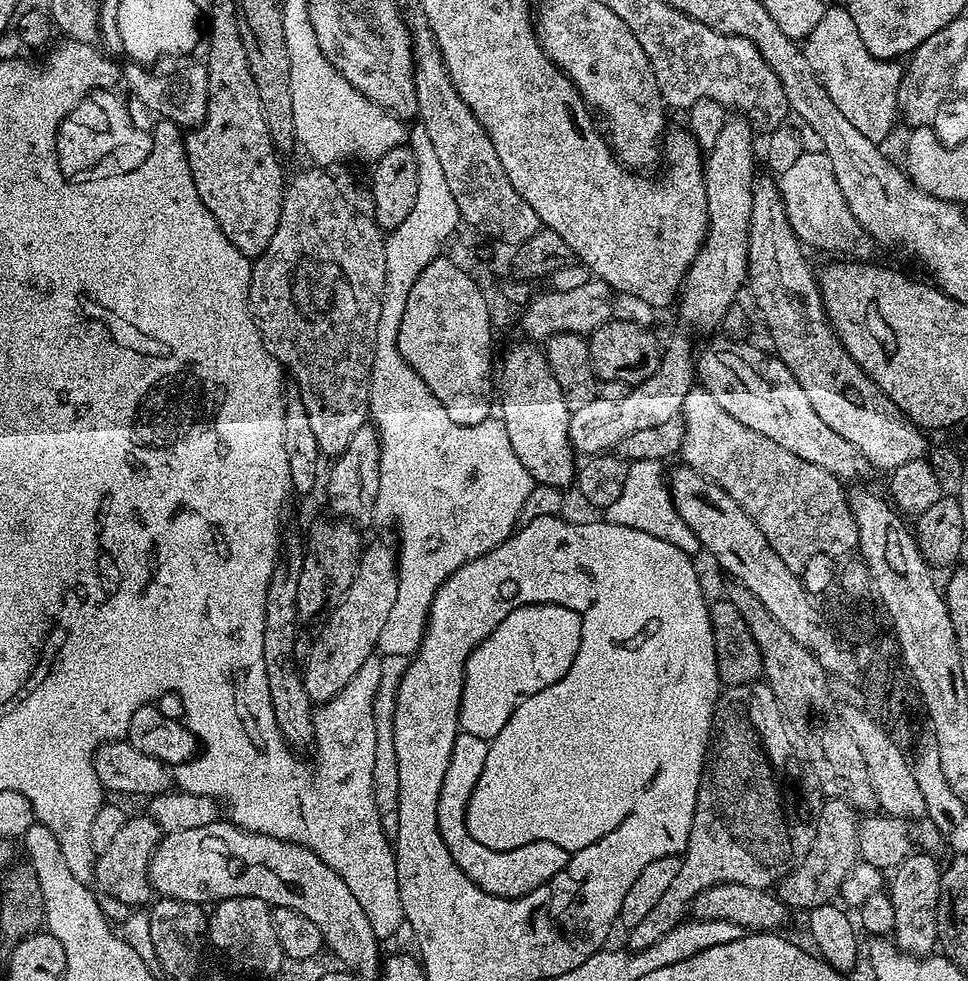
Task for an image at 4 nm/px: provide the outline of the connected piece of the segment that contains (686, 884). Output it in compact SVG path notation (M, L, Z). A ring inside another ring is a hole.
M767 682L734 684L721 691L712 715L712 734L704 761L704 773L698 786L694 822L690 826L690 838L682 853L678 875L662 893L654 910L650 910L650 914L646 914L638 926L627 929L627 947L631 951L646 950L646 946L654 946L654 942L673 932L689 915L692 899L702 890L719 884L771 889L779 885L810 850L814 828L810 820L808 824L800 809L796 780L788 765L792 760L791 738L790 729L778 706L778 698L774 698L774 690L770 690Z

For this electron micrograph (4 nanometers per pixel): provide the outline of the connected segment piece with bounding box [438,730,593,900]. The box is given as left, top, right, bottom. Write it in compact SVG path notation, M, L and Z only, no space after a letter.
M463 730L454 738L450 766L446 768L446 778L440 780L442 794L438 798L438 824L450 856L470 882L490 894L512 900L546 884L551 876L561 875L570 855L593 843L590 840L568 840L568 844L564 844L564 840L552 840L552 836L532 836L532 840L520 840L520 844L512 844L512 848L492 848L492 844L484 844L481 836L472 832L468 812L472 812L470 794L474 794L474 786L478 786L478 778L486 766L488 745L489 741Z

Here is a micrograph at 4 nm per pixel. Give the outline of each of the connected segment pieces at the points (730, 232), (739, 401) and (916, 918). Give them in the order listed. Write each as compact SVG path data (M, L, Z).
M743 118L735 119L725 119L722 134L718 134L714 146L706 152L704 181L708 233L684 275L682 291L678 296L680 316L692 328L719 329L721 318L732 304L737 303L739 296L736 295L748 279L748 231L752 181L758 175L758 152L752 149L752 125Z
M724 342L719 348L716 344L708 344L699 349L695 357L696 380L699 387L714 397L714 402L730 414L730 418L738 418L742 426L754 430L754 434L762 434L762 438L770 438L770 442L778 442L782 450L790 450L790 454L798 454L802 462L814 462L814 466L822 466L831 476L841 482L864 482L874 472L872 463L853 446L846 442L842 434L834 434L822 418L810 406L810 398L806 398L806 390L798 386L794 374L771 351L763 352L749 342Z
M913 854L908 856L901 862L901 864L896 865L894 869L894 875L896 877L891 877L890 883L887 885L886 891L889 896L891 896L894 902L894 926L892 927L891 935L894 937L894 943L897 948L901 948L904 952L910 953L912 956L927 956L937 947L938 941L936 939L936 931L938 930L938 894L940 893L940 873L942 871L941 865L938 863L936 865L935 860L930 857L930 854L924 854L928 856L919 856L919 854Z

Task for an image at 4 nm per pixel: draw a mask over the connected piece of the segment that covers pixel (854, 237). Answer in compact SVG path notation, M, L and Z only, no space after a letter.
M805 150L785 172L779 173L778 183L782 202L786 206L786 218L790 218L790 226L800 243L812 248L825 248L828 252L849 252L852 258L868 258L874 249L874 241L867 230L858 223L846 198L842 198L842 190L838 190L838 178L834 178L834 165L823 150Z

